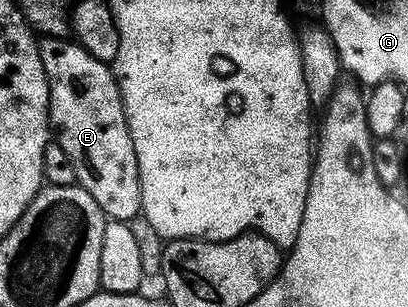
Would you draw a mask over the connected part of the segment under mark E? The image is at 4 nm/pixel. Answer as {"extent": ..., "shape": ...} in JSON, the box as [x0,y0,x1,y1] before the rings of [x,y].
{"extent":[39,36,143,222],"shape":[[[44,36],[39,43],[41,51],[41,59],[45,67],[45,75],[49,83],[49,111],[51,112],[51,123],[54,132],[57,134],[57,140],[73,161],[76,167],[76,182],[85,191],[89,191],[89,195],[93,195],[93,199],[97,199],[97,207],[101,207],[103,216],[112,221],[134,222],[134,217],[140,216],[143,204],[141,203],[141,191],[139,190],[139,168],[137,167],[137,151],[133,147],[133,135],[129,131],[129,123],[125,115],[125,107],[123,106],[123,96],[119,90],[119,79],[116,70],[110,64],[93,56],[88,49],[80,44],[78,40],[68,39],[67,37],[49,37]]]}

